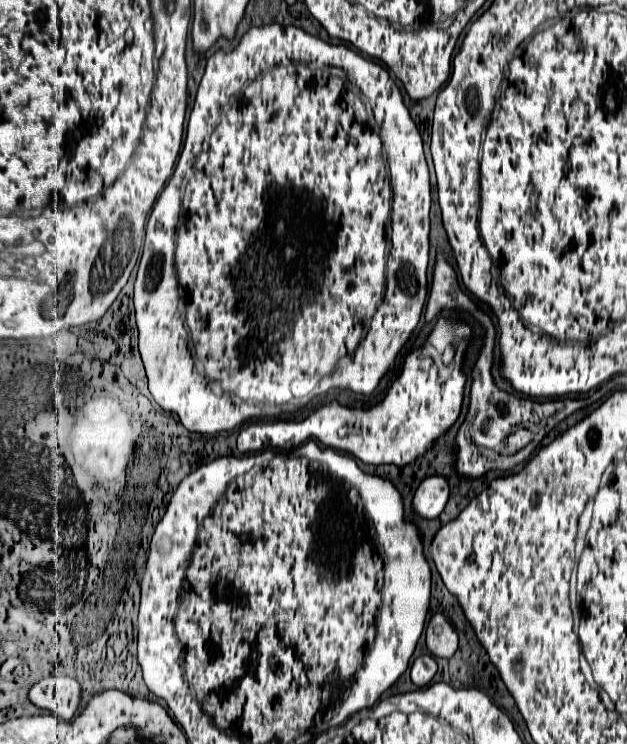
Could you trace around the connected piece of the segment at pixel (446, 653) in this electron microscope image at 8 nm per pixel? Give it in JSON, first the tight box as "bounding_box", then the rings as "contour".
{"bounding_box":[426,613,458,659],"contour":[[[436,613],[426,627],[426,645],[432,655],[450,659],[458,649],[458,633],[454,625],[442,615]]]}

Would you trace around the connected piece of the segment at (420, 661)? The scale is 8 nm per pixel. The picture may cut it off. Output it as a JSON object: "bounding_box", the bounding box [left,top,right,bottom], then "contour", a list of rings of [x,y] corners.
{"bounding_box":[410,655,438,687],"contour":[[[422,655],[414,661],[414,665],[410,669],[410,675],[412,675],[414,685],[426,687],[432,681],[432,677],[436,675],[436,671],[438,671],[438,665],[436,665],[434,657],[432,655]]]}

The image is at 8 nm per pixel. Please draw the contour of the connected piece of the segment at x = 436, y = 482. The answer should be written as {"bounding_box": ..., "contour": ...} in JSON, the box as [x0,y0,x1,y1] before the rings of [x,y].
{"bounding_box":[412,475,450,519],"contour":[[[434,475],[434,477],[428,477],[428,479],[424,479],[420,483],[420,487],[418,487],[416,495],[414,495],[412,507],[420,517],[434,519],[446,507],[448,497],[450,497],[448,481],[444,477],[440,477],[440,475]]]}

